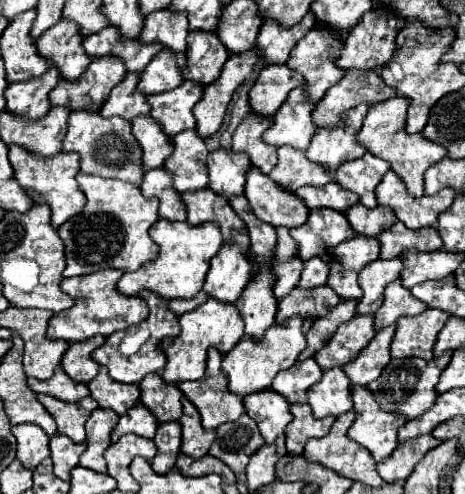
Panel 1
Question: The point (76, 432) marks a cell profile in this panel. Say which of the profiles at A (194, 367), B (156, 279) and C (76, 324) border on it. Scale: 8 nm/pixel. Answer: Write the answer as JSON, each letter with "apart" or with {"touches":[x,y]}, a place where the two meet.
{"A":"apart","B":"apart","C":"apart"}

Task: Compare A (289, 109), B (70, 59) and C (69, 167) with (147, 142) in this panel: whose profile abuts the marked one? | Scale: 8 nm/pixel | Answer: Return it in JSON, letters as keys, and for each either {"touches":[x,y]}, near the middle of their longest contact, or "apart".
{"A":"apart","B":"apart","C":"apart"}

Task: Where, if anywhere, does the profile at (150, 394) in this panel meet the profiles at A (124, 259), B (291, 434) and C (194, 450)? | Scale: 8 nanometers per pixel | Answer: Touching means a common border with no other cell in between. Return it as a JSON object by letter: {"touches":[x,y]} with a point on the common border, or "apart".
{"A":"apart","B":"apart","C":{"touches":[181,408]}}

